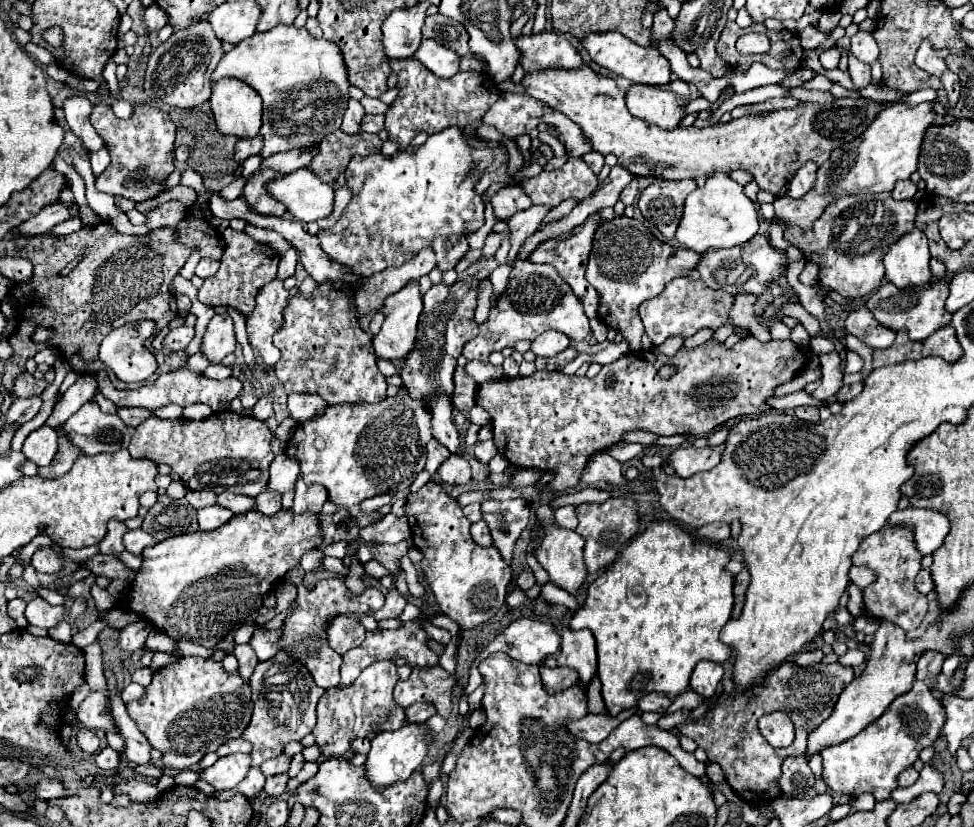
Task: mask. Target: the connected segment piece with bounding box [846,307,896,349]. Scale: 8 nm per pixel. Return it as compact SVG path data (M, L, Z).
M858 307L846 317L846 331L856 335L872 349L886 349L894 343L896 337L896 331L878 325L878 321L874 321L874 315L866 307Z

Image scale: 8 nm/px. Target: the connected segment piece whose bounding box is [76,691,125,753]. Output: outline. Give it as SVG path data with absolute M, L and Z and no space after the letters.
M90 691L90 695L80 703L76 717L88 729L102 729L106 733L108 745L119 753L124 751L125 742L114 725L114 717L110 717L108 697L104 691Z

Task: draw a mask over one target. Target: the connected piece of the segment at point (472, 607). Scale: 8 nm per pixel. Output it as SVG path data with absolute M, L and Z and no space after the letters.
M428 481L420 491L408 495L406 517L414 545L424 553L420 565L440 611L454 619L464 631L488 623L502 609L506 585L512 579L512 571L498 549L474 543L470 537L470 521L464 517L462 507L436 481Z

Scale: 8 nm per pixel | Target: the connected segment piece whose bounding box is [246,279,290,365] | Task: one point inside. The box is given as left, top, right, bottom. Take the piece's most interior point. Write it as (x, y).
(267, 318)

